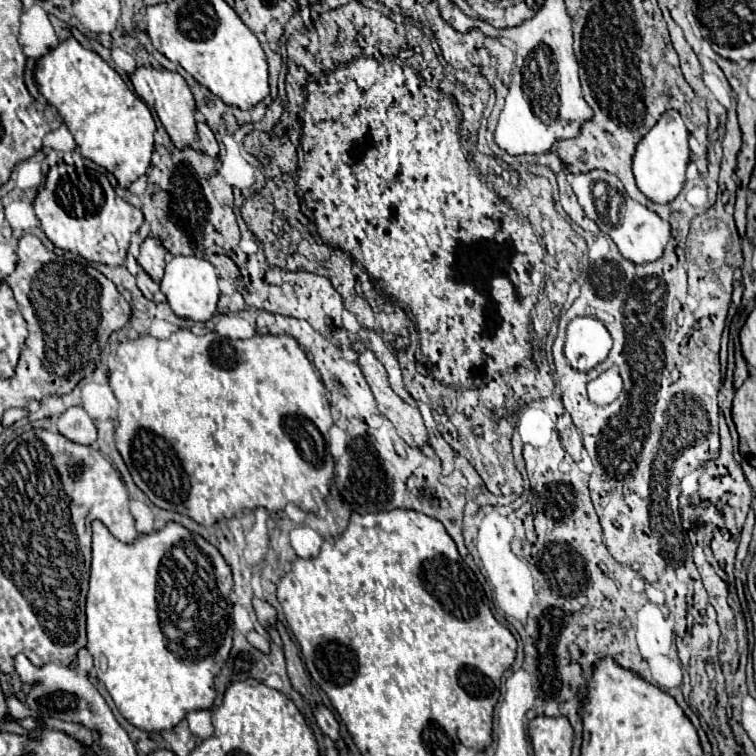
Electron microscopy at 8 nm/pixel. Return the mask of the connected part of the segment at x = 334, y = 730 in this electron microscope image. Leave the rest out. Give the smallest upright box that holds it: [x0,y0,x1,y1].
[313,705,339,743]

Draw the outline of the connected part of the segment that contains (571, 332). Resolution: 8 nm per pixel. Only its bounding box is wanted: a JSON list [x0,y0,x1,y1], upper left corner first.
[565,317,613,371]

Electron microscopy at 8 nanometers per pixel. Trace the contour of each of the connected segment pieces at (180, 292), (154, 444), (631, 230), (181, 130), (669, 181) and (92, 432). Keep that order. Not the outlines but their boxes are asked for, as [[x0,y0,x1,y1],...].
[[161,257,219,321],[109,329,333,525],[565,165,671,265],[129,67,197,149],[633,111,689,203],[57,407,97,445]]

